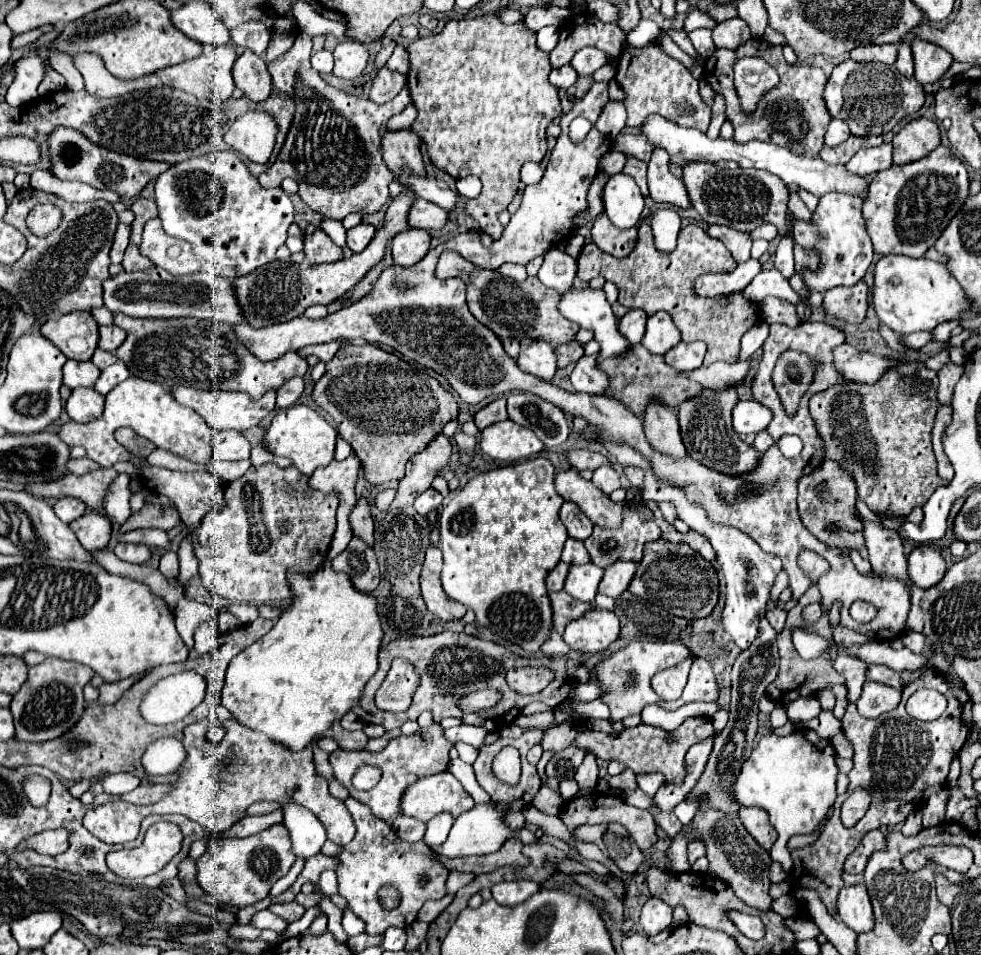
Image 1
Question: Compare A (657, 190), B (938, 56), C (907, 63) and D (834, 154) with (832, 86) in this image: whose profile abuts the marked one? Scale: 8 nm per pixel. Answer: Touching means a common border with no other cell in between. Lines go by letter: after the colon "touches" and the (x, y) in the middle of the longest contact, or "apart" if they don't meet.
A: apart
B: touches (917, 81)
C: touches (901, 73)
D: touches (857, 136)

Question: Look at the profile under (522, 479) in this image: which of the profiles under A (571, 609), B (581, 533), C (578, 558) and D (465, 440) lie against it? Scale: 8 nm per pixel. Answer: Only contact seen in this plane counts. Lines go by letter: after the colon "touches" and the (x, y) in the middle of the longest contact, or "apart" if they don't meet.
A: touches (551, 609)
B: touches (562, 522)
C: touches (562, 548)
D: apart

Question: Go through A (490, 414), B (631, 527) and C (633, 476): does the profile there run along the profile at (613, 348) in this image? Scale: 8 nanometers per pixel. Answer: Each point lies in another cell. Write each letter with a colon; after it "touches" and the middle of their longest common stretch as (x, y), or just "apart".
A: apart
B: apart
C: apart

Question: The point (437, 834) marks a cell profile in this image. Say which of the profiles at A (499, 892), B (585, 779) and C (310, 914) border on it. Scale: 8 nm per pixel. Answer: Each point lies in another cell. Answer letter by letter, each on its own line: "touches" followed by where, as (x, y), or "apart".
A: apart
B: apart
C: apart

